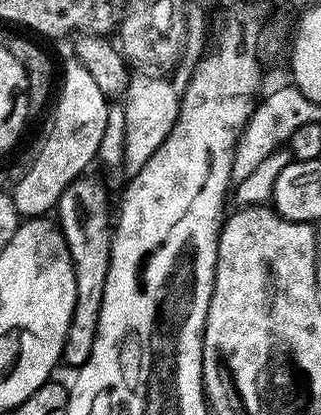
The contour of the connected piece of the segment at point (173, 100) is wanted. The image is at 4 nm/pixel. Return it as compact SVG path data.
M138 72L131 75L122 105L125 110L124 152L121 171L125 177L135 176L147 165L148 159L160 148L175 125L181 104L180 92L171 81L158 74Z

